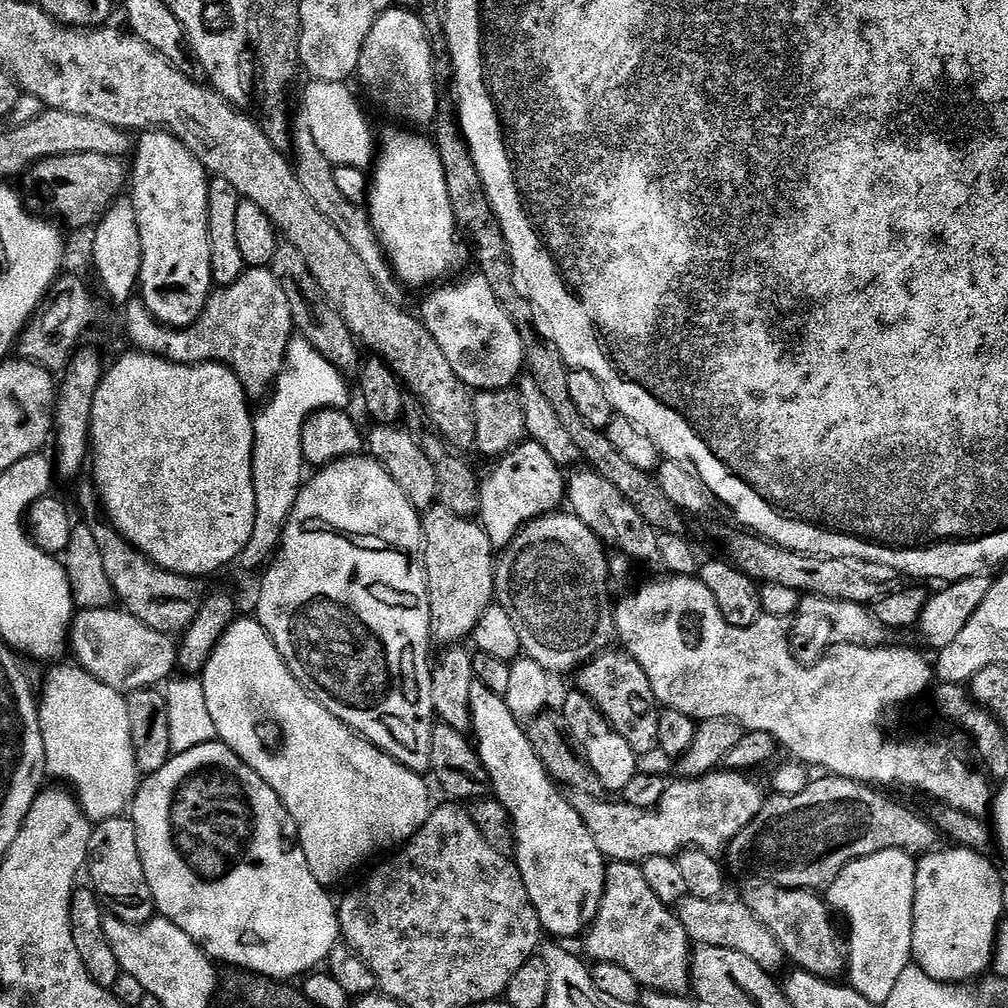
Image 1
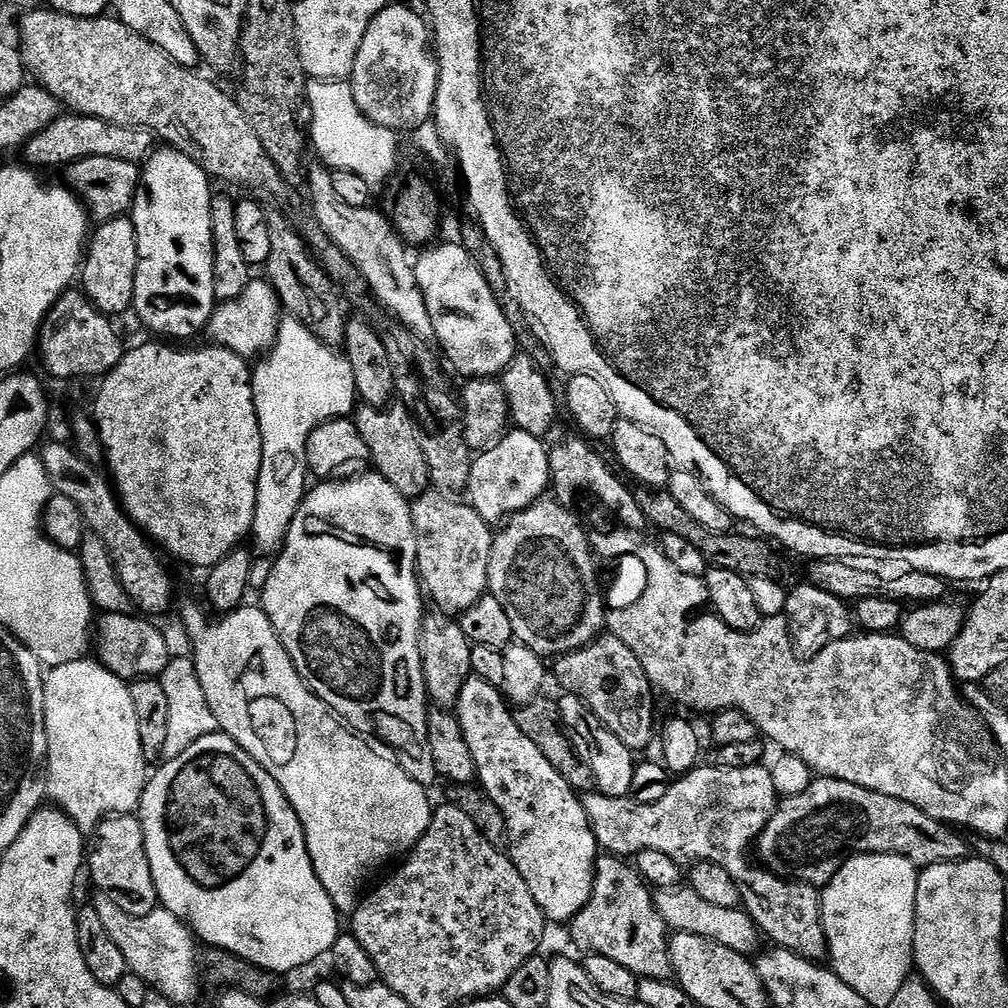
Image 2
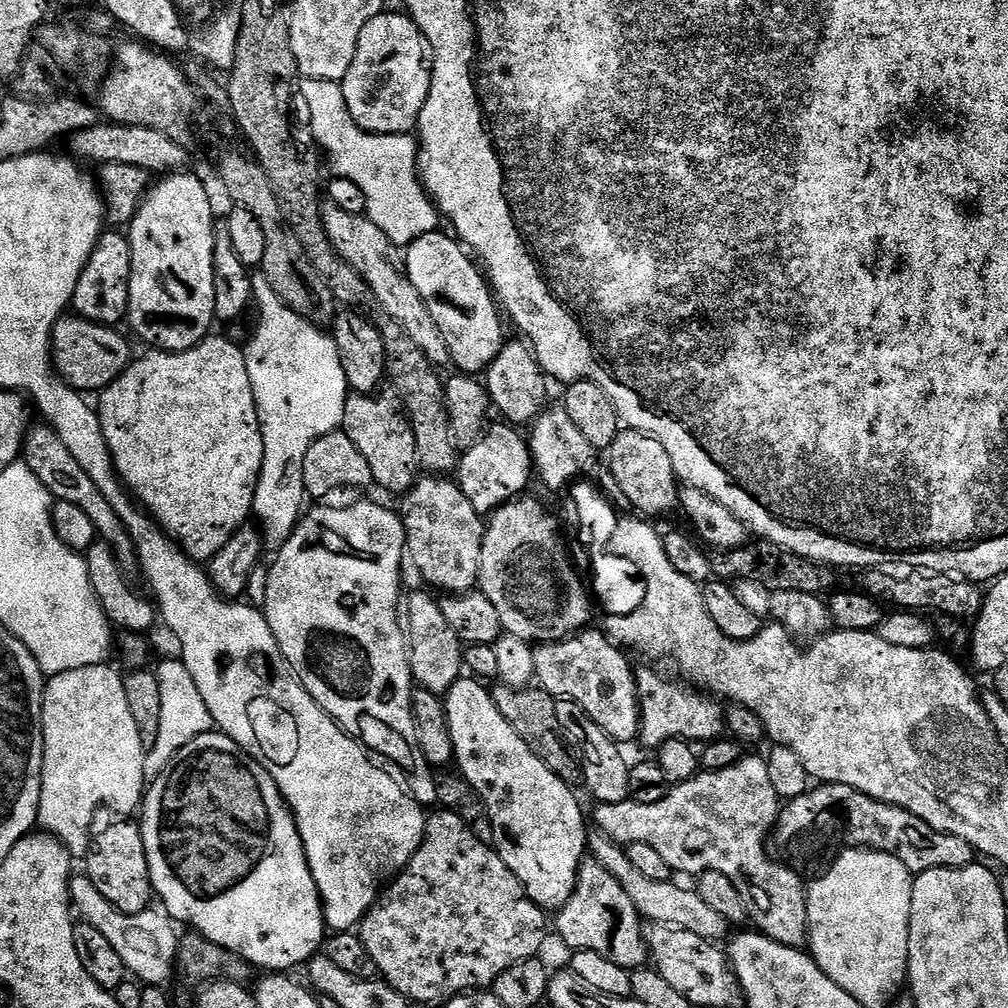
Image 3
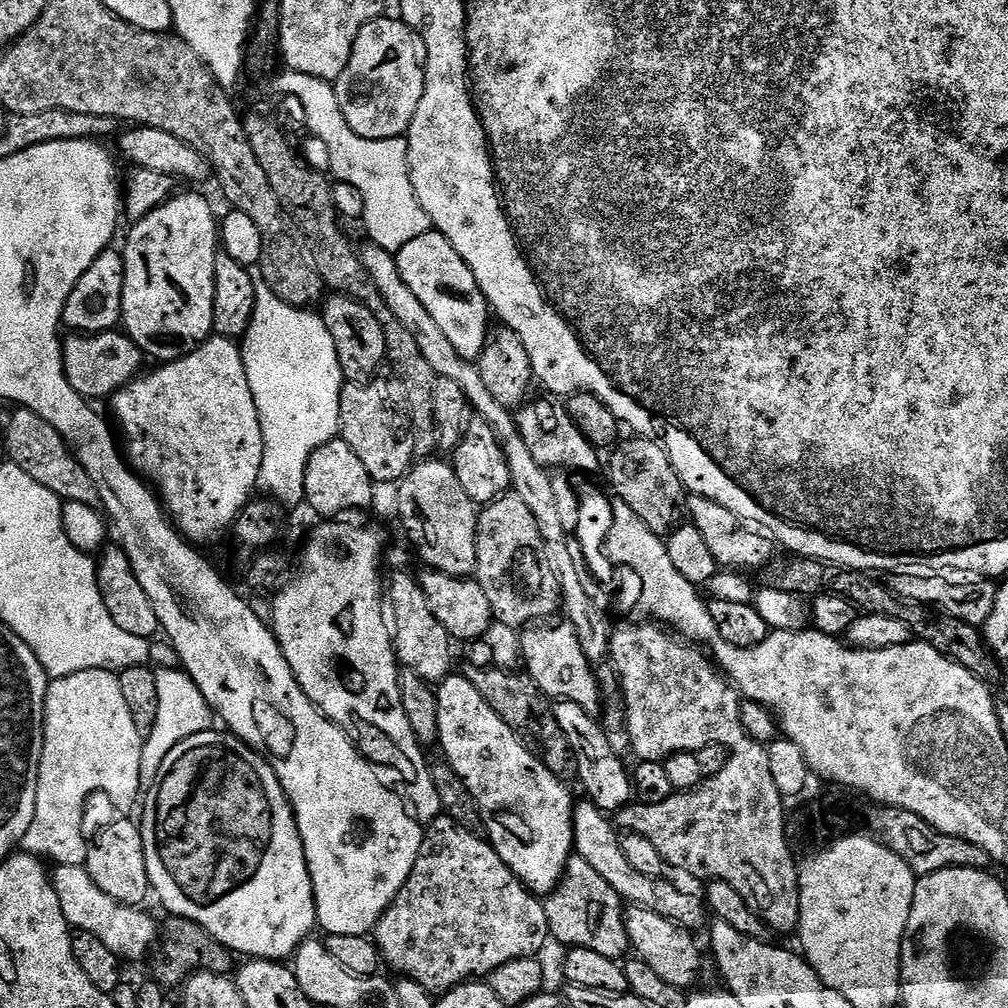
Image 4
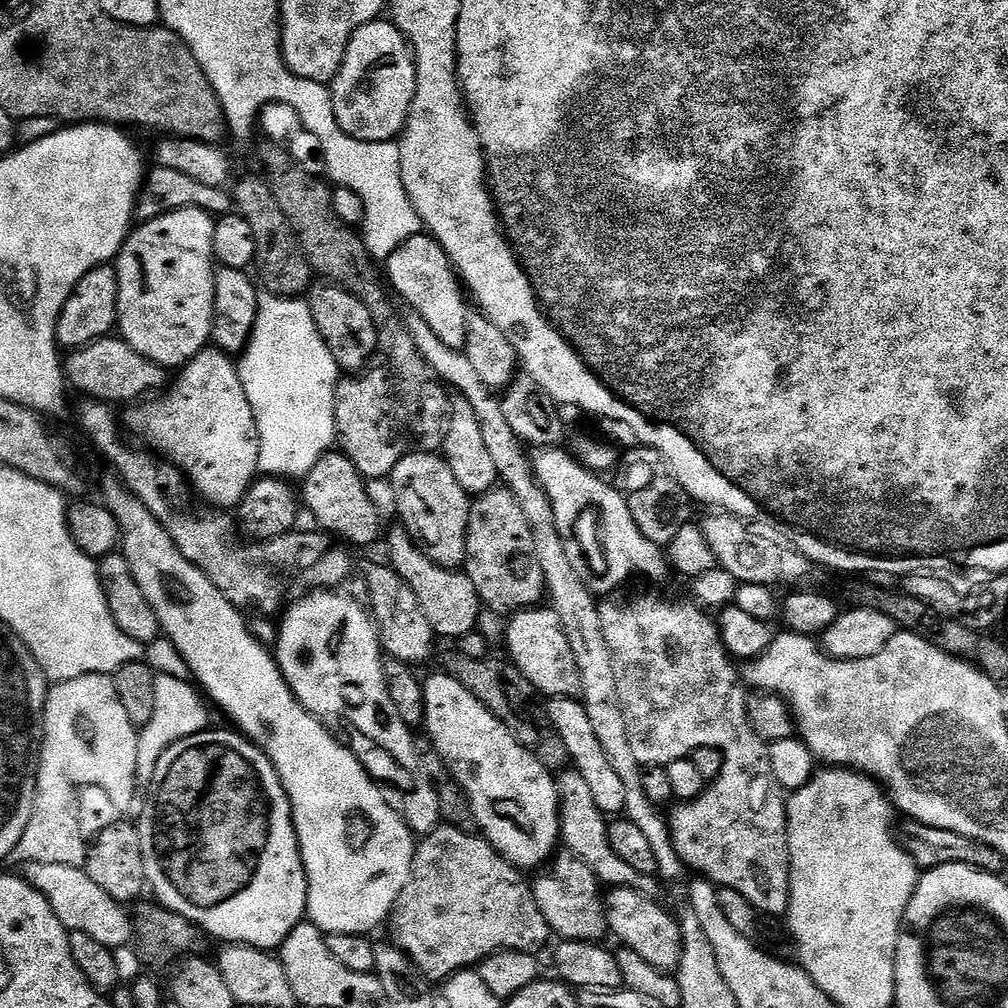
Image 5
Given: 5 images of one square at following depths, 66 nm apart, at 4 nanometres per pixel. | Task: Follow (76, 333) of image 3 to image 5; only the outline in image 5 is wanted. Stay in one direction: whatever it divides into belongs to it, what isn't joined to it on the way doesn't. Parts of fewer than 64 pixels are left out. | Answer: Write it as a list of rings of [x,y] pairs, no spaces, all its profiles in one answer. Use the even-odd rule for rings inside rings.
[[[112,339],[95,340],[94,343],[88,344],[84,348],[75,349],[69,355],[72,356],[69,360],[67,357],[66,380],[71,387],[73,384],[78,391],[88,395],[85,397],[91,398],[93,401],[107,402],[109,405],[117,406],[116,404],[125,403],[124,405],[127,405],[129,402],[136,402],[147,397],[149,394],[159,393],[169,383],[169,373],[162,365],[138,354],[124,339]]]

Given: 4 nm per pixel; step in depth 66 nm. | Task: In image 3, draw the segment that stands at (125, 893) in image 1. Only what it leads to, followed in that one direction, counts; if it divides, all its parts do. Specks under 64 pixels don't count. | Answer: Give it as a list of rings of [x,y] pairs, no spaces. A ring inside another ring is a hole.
[[[120,818],[117,824],[95,833],[86,857],[86,874],[94,886],[98,886],[98,894],[106,898],[120,912],[138,914],[149,911],[151,900],[154,900],[150,866],[146,858],[144,833],[141,825],[127,824],[127,819]]]

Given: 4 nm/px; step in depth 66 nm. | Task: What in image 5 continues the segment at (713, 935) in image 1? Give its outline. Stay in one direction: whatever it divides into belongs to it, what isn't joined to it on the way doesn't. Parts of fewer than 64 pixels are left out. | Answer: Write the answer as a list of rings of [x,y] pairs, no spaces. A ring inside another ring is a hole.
[[[564,770],[559,773],[558,787],[560,789],[560,838],[563,847],[582,858],[586,866],[600,881],[601,885],[613,888],[632,888],[641,896],[656,898],[662,887],[661,881],[655,875],[647,876],[632,866],[626,866],[618,854],[610,846],[608,837],[609,821],[605,813],[598,810],[598,805],[594,803],[594,797],[590,795],[590,786],[574,770]]]

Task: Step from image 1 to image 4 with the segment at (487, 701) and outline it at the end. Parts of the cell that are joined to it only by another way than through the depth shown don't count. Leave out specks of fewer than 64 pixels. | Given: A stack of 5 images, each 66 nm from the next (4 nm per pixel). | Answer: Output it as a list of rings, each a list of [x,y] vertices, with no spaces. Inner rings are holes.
[[[449,674],[436,688],[438,700],[438,748],[444,751],[443,759],[458,774],[468,795],[476,803],[480,824],[492,849],[510,866],[514,875],[526,885],[529,892],[544,898],[560,885],[568,869],[568,860],[574,854],[572,846],[572,809],[574,799],[568,793],[569,785],[559,780],[540,761],[539,756],[511,728],[505,720],[478,694],[467,675]]]

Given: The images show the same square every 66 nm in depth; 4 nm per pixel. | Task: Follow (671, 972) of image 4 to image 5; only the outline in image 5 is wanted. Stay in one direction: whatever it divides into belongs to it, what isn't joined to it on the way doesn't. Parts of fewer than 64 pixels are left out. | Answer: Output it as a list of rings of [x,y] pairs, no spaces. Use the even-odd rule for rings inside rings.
[[[613,888],[606,896],[606,915],[608,932],[616,935],[623,947],[634,950],[634,954],[646,958],[650,966],[671,973],[680,965],[682,940],[677,917],[659,908],[653,899],[641,896],[632,888]]]

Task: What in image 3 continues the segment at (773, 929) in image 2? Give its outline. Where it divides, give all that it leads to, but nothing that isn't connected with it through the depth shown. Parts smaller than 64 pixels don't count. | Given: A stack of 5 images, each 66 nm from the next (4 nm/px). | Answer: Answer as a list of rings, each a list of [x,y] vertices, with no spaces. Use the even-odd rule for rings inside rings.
[[[745,755],[734,766],[730,766],[726,770],[718,770],[717,772],[701,771],[692,780],[687,780],[681,784],[669,787],[666,798],[662,798],[662,802],[654,802],[653,804],[633,804],[631,800],[626,799],[622,802],[614,802],[613,804],[597,803],[596,807],[596,825],[595,827],[602,834],[606,834],[612,841],[621,846],[629,844],[641,844],[642,846],[650,846],[657,854],[663,858],[666,863],[671,866],[673,873],[680,874],[685,872],[691,878],[698,878],[703,872],[717,872],[718,874],[726,874],[726,878],[730,878],[730,882],[734,882],[734,886],[738,890],[738,894],[742,894],[742,902],[746,902],[746,910],[748,911],[748,920],[763,935],[770,937],[774,942],[778,942],[782,946],[790,946],[791,948],[803,949],[806,944],[806,933],[808,930],[808,893],[806,884],[801,873],[791,869],[787,864],[781,862],[770,851],[770,837],[773,835],[776,822],[780,819],[780,810],[782,801],[779,794],[774,790],[774,785],[770,783],[770,770],[768,769],[767,759],[756,756]]]

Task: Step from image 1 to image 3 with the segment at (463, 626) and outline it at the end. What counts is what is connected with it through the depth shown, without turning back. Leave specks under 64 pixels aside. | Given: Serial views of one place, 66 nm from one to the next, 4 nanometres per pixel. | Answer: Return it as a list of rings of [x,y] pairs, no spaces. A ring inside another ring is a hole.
[[[428,474],[417,479],[414,487],[403,493],[402,500],[404,505],[398,508],[398,512],[404,522],[410,564],[420,571],[426,583],[433,584],[428,586],[441,588],[441,593],[473,591],[480,579],[482,538],[486,524],[481,513],[470,506],[470,498],[462,494],[459,483],[440,474]]]

